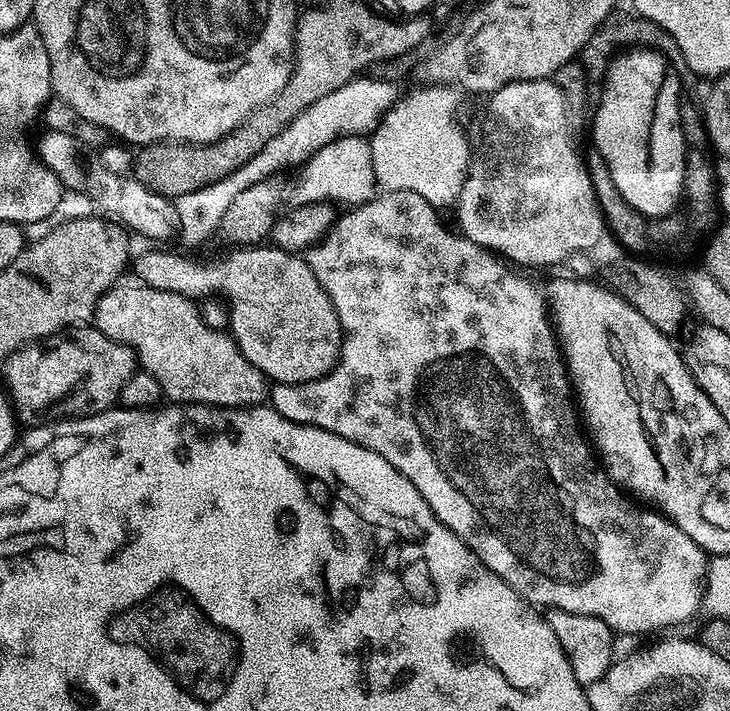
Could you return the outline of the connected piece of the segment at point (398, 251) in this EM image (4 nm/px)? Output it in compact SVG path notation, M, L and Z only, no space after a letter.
M414 190L381 191L375 199L349 207L345 212L348 212L345 216L335 217L332 227L306 252L310 270L314 270L314 278L322 282L322 290L326 290L340 319L340 328L344 332L340 358L326 375L317 380L305 384L273 383L270 388L270 407L282 414L282 418L290 418L290 422L330 430L366 450L374 450L374 454L382 454L382 458L386 458L386 462L390 462L390 466L398 471L404 468L401 474L408 472L406 478L412 476L410 482L414 482L415 487L420 484L418 494L422 494L422 498L428 496L427 503L432 500L429 504L432 513L437 518L444 516L442 523L458 534L458 538L462 538L467 548L471 548L491 572L498 574L498 578L502 578L533 606L544 610L561 608L574 614L596 616L616 634L672 628L675 624L686 623L696 611L699 613L709 563L706 553L667 516L651 507L631 504L620 485L602 467L593 445L582 431L582 420L578 415L578 404L574 399L566 361L541 289L539 292L530 281L511 272L516 270L497 259L487 248L470 242L455 231L448 232L447 226L440 221L441 213L430 202L426 202L422 194L414 194Z

